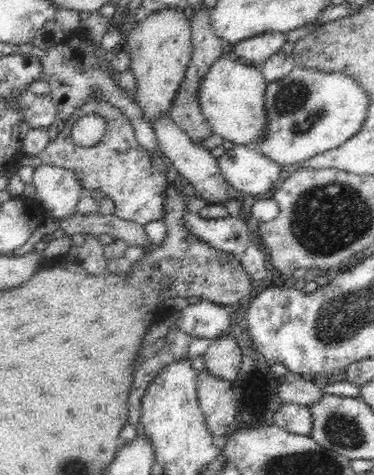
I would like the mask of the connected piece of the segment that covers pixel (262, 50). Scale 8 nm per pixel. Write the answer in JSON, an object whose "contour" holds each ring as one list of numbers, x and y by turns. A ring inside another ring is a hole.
{"contour":[[265,32,255,37,240,41,230,52,234,57,243,57,250,63,248,66,257,66,275,53,280,52,286,43,286,34,281,32]]}

